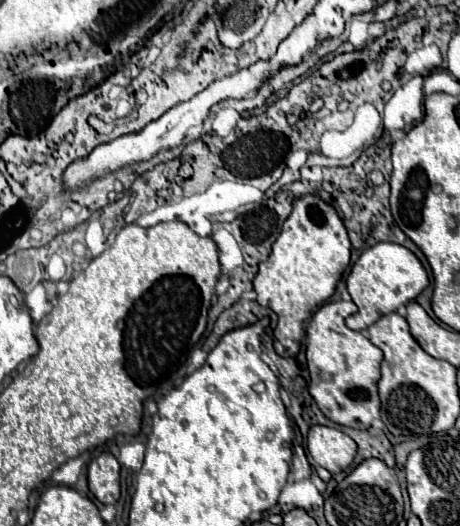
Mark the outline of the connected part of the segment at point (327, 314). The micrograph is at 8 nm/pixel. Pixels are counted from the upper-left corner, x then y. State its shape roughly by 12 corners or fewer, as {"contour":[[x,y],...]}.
{"contour":[[326,302],[308,322],[310,396],[368,430],[380,416],[382,352]]}

